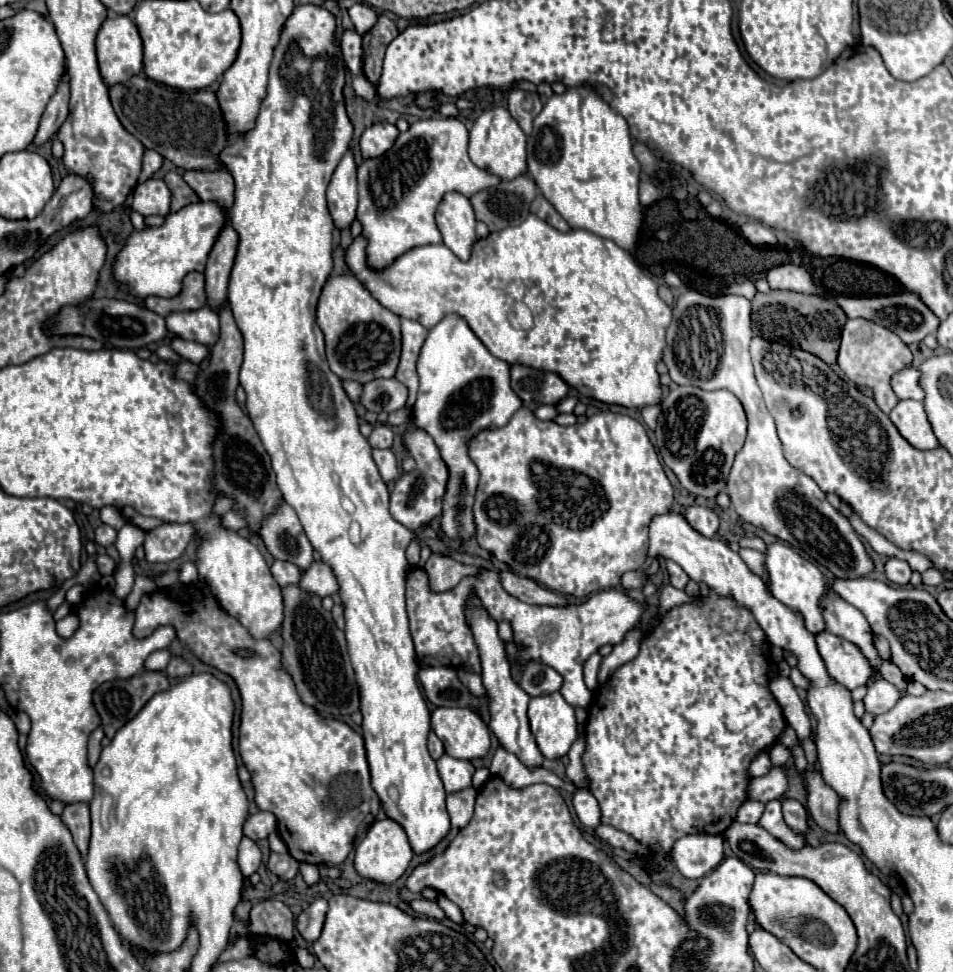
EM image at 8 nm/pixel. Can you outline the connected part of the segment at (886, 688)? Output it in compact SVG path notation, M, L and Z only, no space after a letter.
M876 677L870 681L870 687L868 687L868 693L864 697L864 705L866 705L866 711L872 713L872 715L880 715L880 713L886 713L888 709L892 709L896 705L896 701L902 697L904 693L894 687L892 683L888 683L886 679L882 677Z

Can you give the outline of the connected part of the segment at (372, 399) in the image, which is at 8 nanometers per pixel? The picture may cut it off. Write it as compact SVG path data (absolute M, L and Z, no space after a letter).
M390 377L390 379L374 379L374 381L364 383L364 389L362 389L358 403L366 411L390 413L390 411L404 407L406 397L408 397L406 385L402 385L398 379Z

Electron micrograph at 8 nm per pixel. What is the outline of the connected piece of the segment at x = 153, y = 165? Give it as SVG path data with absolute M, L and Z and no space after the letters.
M146 149L144 151L144 159L142 159L142 171L138 179L138 184L144 183L148 177L152 177L154 171L158 171L162 165L162 155L152 151L152 149Z

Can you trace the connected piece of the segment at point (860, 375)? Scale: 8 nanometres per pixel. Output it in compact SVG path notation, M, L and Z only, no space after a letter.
M866 319L846 321L842 331L838 365L842 367L846 377L852 379L856 385L872 387L874 401L884 413L890 413L890 409L894 409L894 405L898 403L898 397L894 397L894 391L890 389L890 377L898 373L898 369L904 369L906 365L910 365L910 361L912 361L912 353L898 335L876 325L874 321L866 321Z

